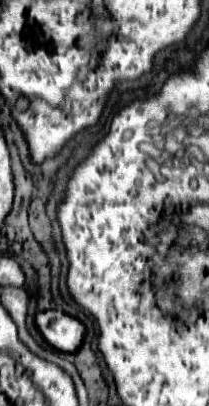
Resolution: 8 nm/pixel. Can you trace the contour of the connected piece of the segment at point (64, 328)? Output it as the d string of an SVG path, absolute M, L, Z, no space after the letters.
M43 311L37 313L35 321L47 343L55 349L73 353L81 347L85 337L85 325L79 319L63 311Z

